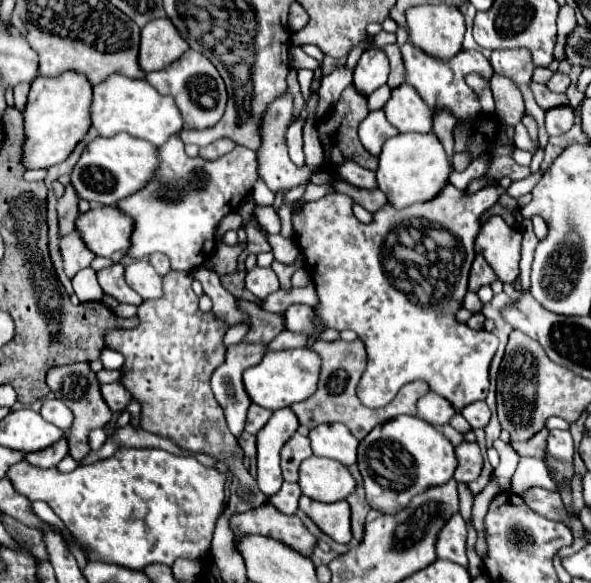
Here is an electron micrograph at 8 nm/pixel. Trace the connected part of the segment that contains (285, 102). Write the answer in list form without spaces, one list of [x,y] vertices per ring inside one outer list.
[[[286,90],[286,94],[280,94],[274,102],[270,102],[270,106],[266,108],[266,118],[262,118],[262,150],[256,150],[258,174],[274,194],[278,190],[284,190],[284,188],[290,190],[298,184],[304,184],[312,176],[308,168],[296,168],[296,164],[288,156],[286,132],[292,118],[294,118],[294,96],[290,94],[290,90]]]

